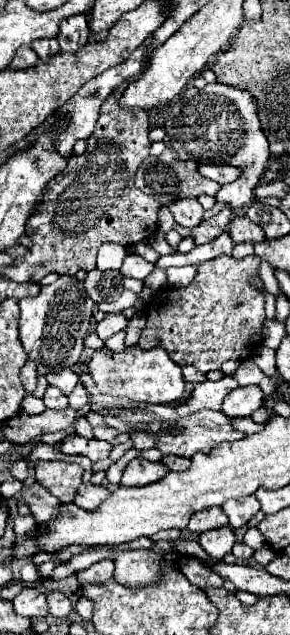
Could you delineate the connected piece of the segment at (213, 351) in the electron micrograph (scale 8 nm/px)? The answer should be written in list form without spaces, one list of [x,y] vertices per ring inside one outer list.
[[[250,254],[246,258],[234,258],[234,256],[216,256],[212,260],[206,260],[198,264],[198,272],[194,280],[186,288],[170,288],[162,290],[152,296],[150,302],[144,306],[144,318],[146,328],[140,334],[138,348],[150,350],[150,348],[164,348],[168,356],[176,364],[192,364],[200,372],[220,370],[220,366],[226,360],[242,362],[246,358],[252,358],[254,352],[262,346],[264,340],[264,292],[250,284],[252,278],[258,278],[258,266],[260,258],[256,254]]]

